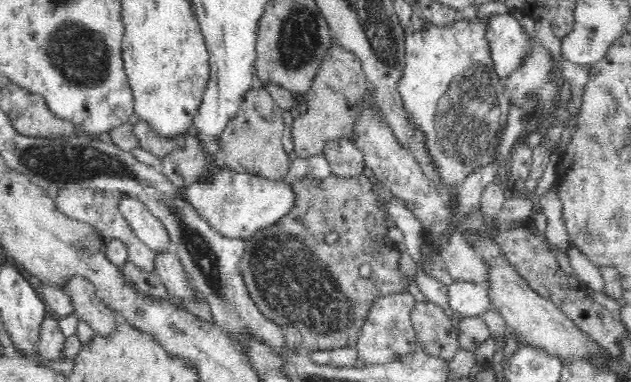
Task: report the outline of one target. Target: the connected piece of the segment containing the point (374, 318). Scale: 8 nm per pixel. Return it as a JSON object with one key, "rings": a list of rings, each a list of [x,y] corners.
{"rings":[[[408,290],[391,292],[377,297],[370,306],[369,316],[361,327],[361,336],[358,336],[360,364],[386,364],[389,360],[397,360],[418,350],[416,347],[416,334],[411,322],[411,310],[415,300]]]}

